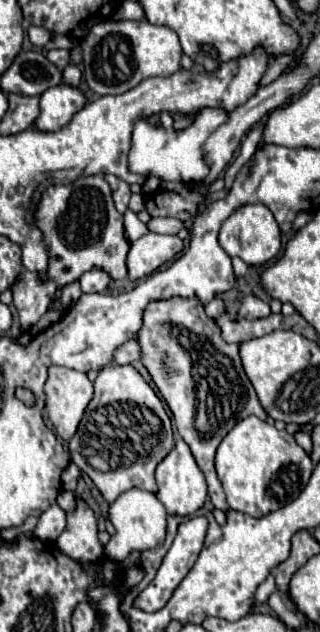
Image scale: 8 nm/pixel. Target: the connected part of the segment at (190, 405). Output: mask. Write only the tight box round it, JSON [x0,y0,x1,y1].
[137,298,267,512]

